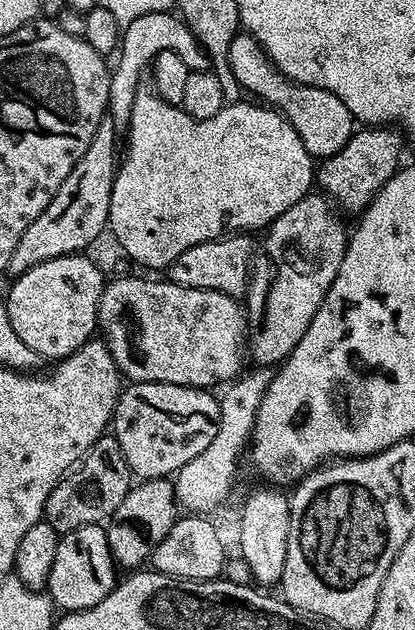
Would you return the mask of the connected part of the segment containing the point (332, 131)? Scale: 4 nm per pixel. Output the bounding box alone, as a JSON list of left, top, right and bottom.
[228,30,354,154]

